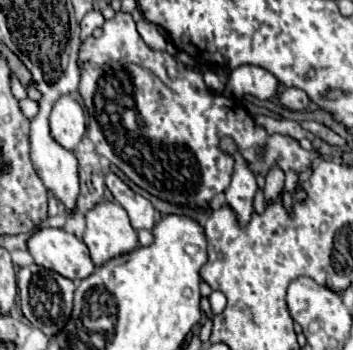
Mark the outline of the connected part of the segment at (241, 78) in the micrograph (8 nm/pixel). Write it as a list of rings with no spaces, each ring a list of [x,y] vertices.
[[[244,64],[230,72],[228,82],[226,82],[226,94],[236,96],[236,98],[250,94],[254,98],[268,100],[278,94],[278,80],[274,78],[274,74],[270,74],[268,70],[260,66]]]

